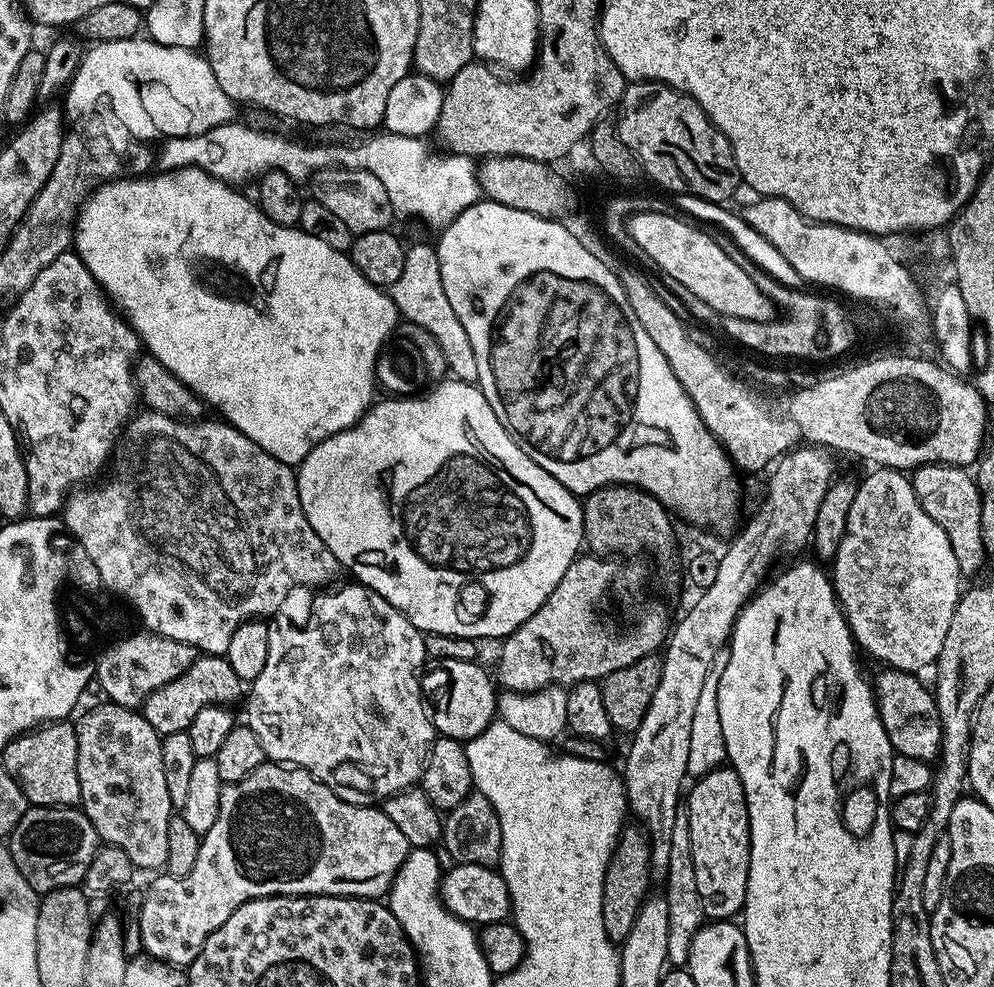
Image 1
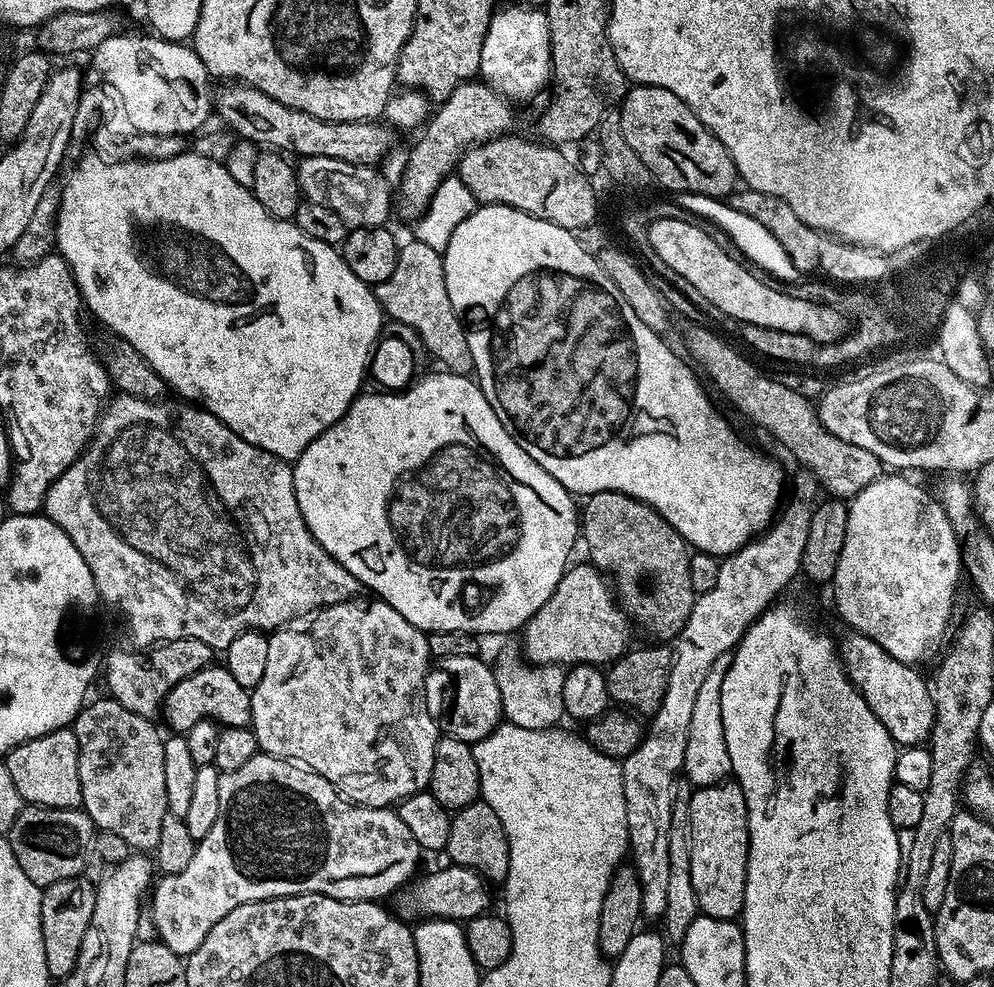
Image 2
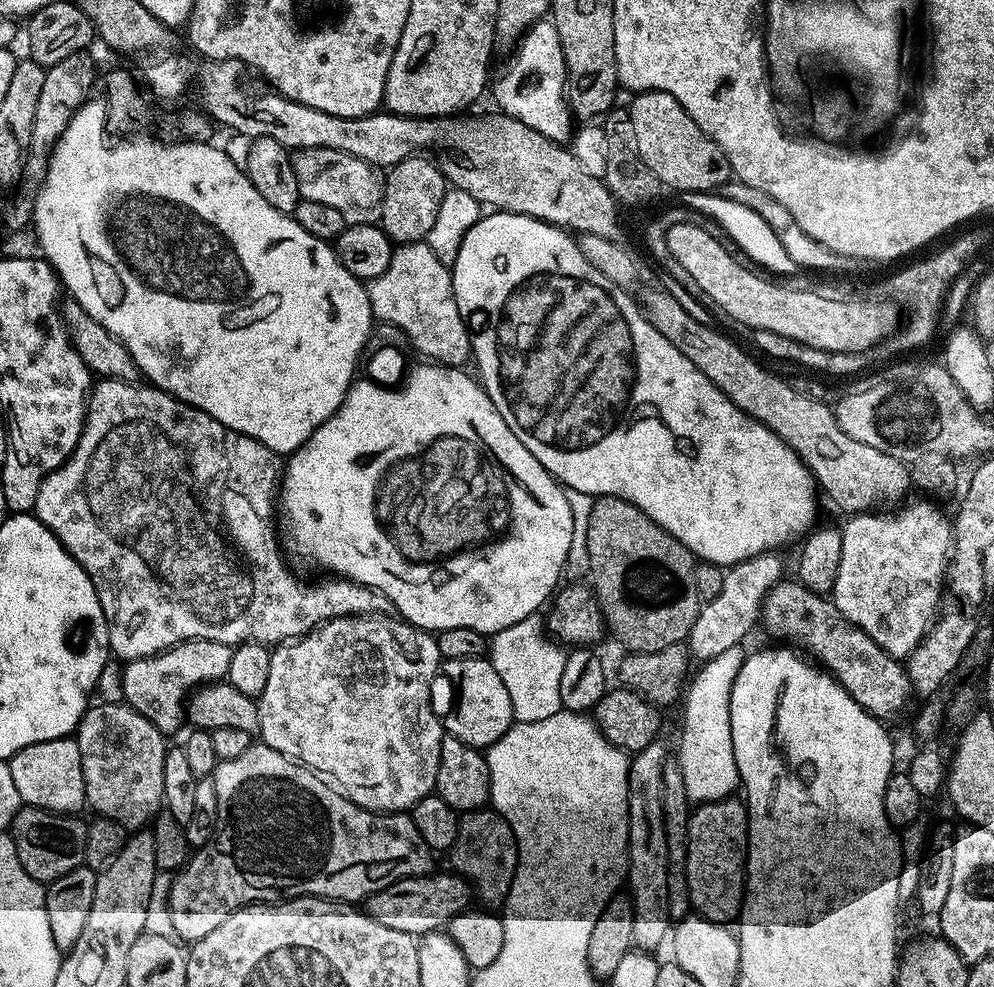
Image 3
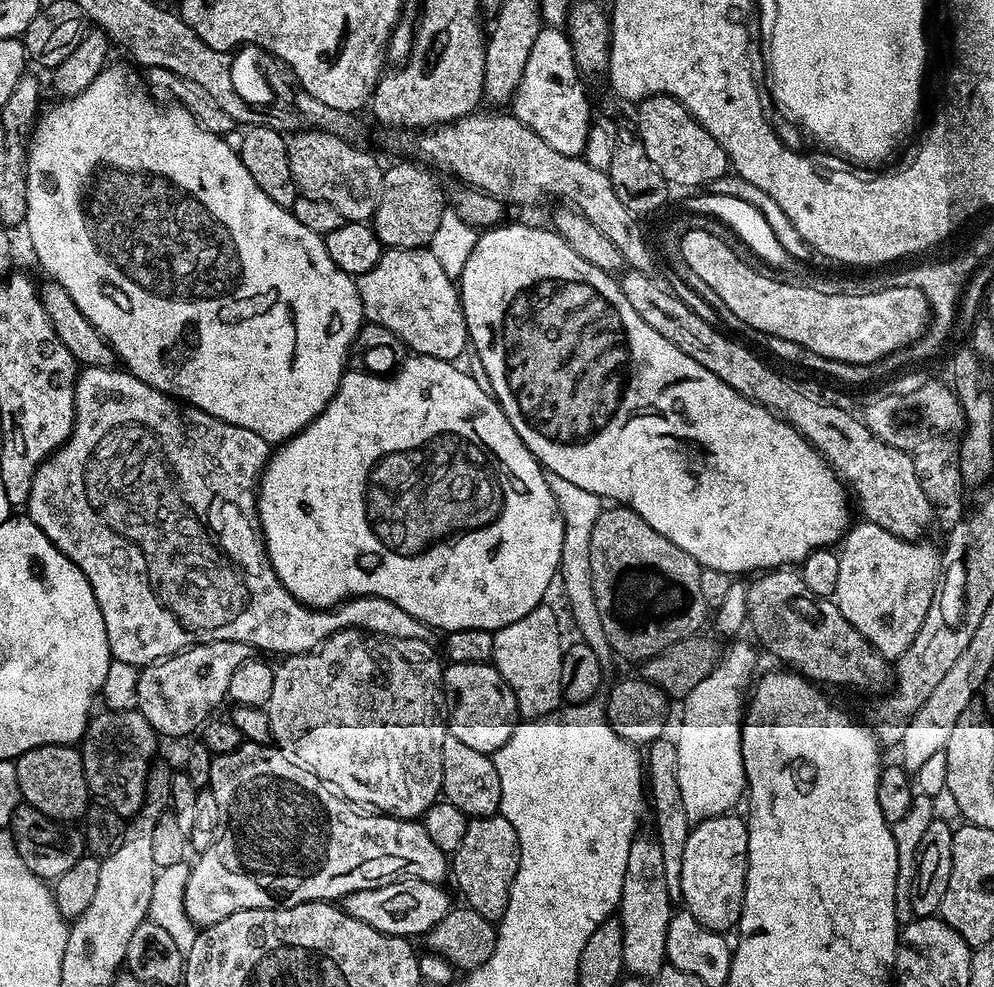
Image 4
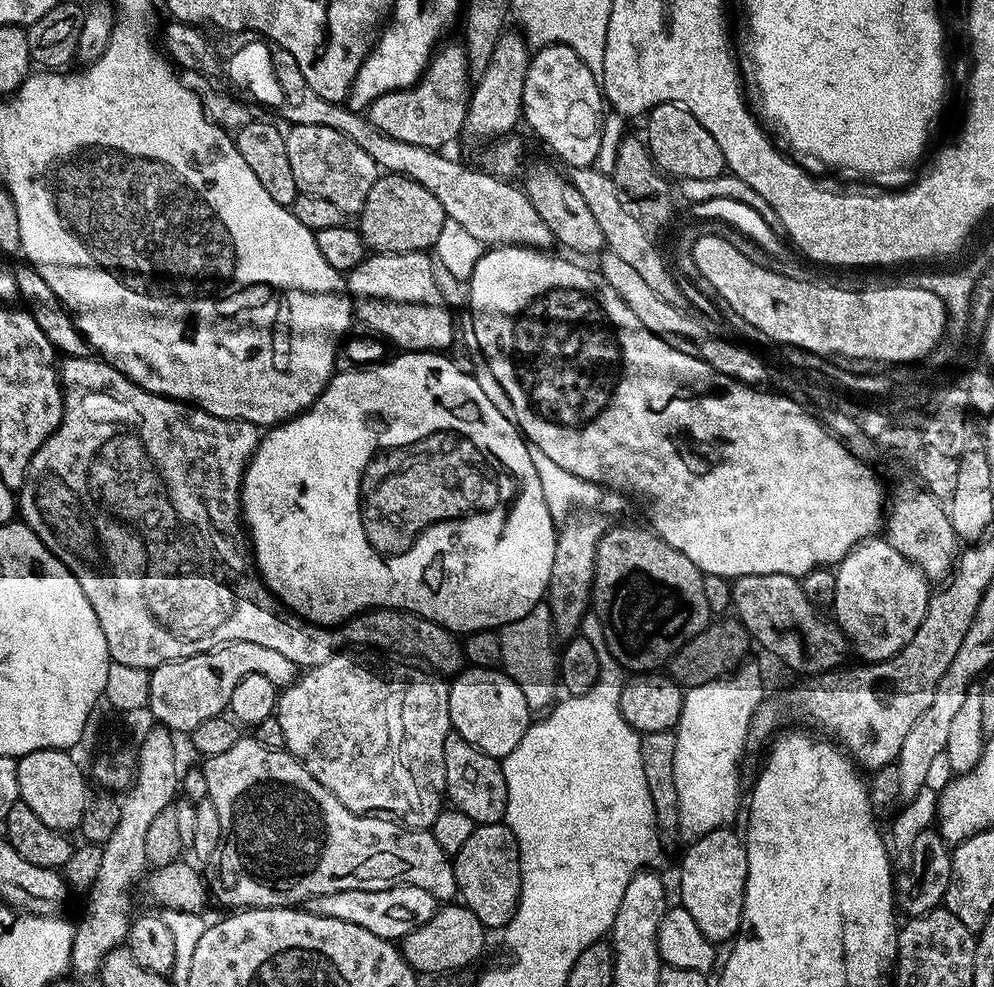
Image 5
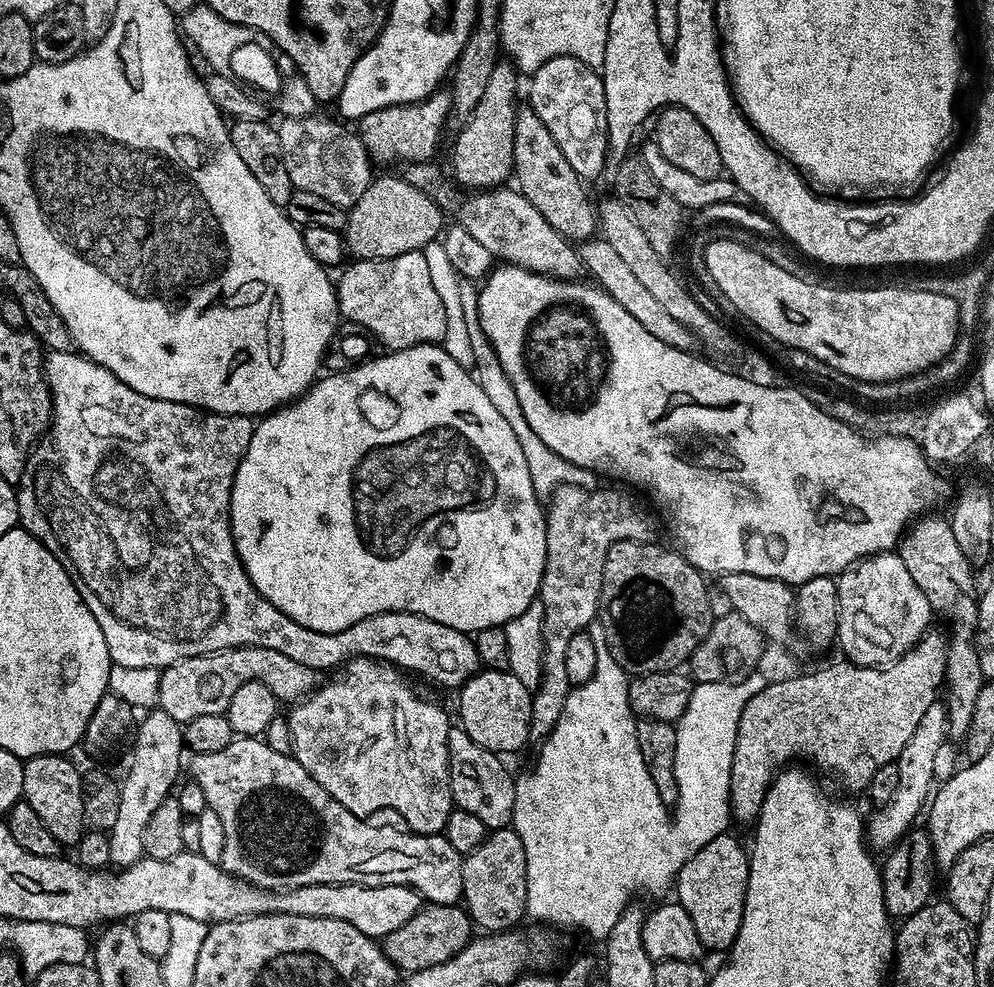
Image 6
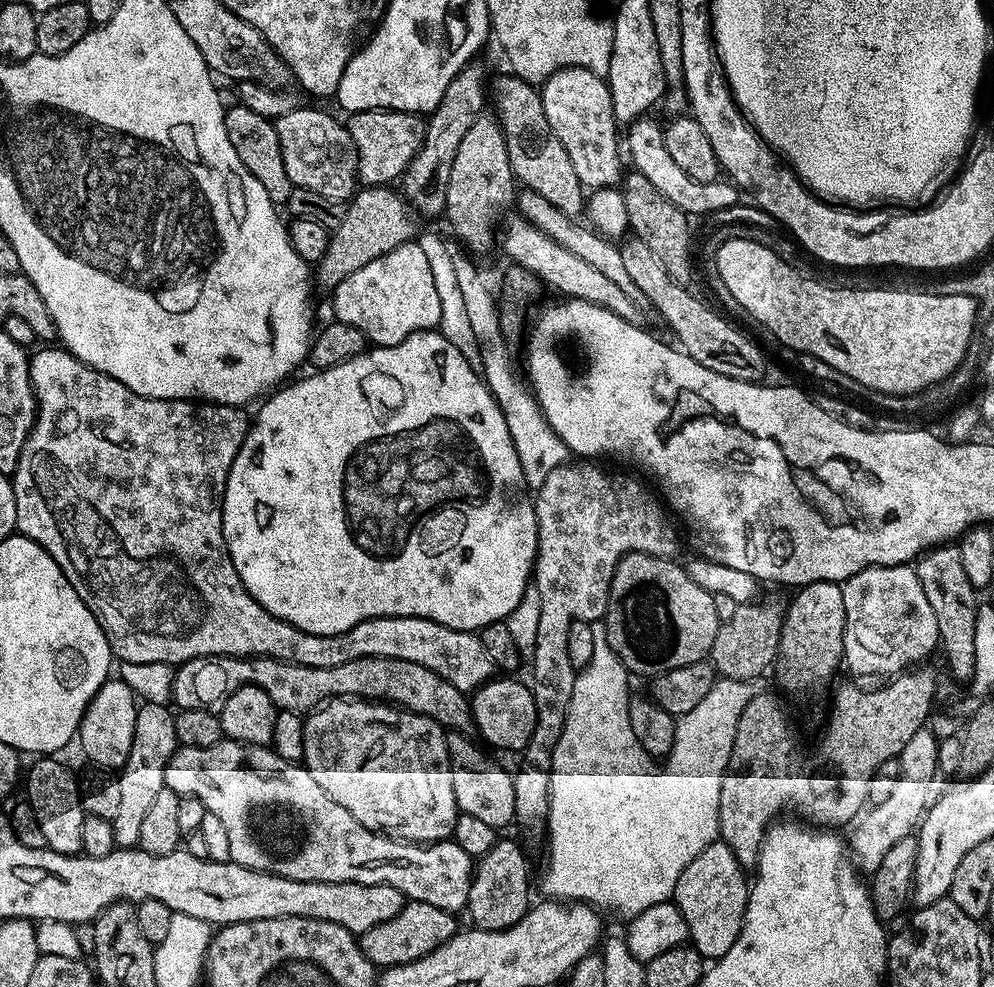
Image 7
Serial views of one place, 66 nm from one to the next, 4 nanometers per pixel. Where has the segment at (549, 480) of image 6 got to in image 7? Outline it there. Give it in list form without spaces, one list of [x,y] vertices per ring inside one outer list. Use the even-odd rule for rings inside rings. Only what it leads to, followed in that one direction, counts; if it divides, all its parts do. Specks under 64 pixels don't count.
[[[446,239],[446,250],[453,259],[454,271],[457,272],[458,286],[461,288],[469,323],[473,327],[474,338],[478,341],[478,350],[481,351],[482,378],[502,410],[503,417],[506,418],[506,426],[510,430],[515,453],[518,454],[518,460],[522,465],[524,483],[535,492],[541,488],[552,470],[569,461],[568,447],[554,434],[552,428],[549,428],[535,397],[522,382],[522,385],[518,382],[512,372],[508,356],[508,340],[500,328],[501,313],[496,308],[496,302],[485,280],[466,256],[468,254],[462,249],[459,241]]]

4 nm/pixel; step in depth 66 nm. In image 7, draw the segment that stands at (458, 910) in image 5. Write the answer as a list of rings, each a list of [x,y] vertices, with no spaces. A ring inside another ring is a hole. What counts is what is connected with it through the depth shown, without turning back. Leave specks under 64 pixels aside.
[[[408,900],[403,910],[394,918],[390,918],[390,922],[380,922],[378,926],[359,933],[360,948],[366,954],[366,958],[370,958],[370,962],[380,970],[409,964],[438,950],[455,936],[458,931],[456,919],[453,913],[438,906],[430,906],[430,902]]]

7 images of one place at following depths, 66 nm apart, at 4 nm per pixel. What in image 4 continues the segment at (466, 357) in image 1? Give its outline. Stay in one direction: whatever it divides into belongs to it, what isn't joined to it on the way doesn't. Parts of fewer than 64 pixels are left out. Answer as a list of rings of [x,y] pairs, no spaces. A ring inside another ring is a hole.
[[[431,247],[385,248],[378,266],[356,280],[365,321],[377,324],[397,336],[409,353],[439,360],[459,361],[470,341],[466,318],[460,305],[460,294],[453,277],[442,270]]]

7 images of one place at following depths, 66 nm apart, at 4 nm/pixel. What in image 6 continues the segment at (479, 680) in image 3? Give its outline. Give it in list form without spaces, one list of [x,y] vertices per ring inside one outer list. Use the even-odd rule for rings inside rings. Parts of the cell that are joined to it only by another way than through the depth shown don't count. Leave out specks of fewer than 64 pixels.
[[[493,668],[481,670],[460,685],[458,695],[460,695],[459,727],[464,728],[466,734],[470,734],[474,742],[478,742],[478,746],[497,754],[505,754],[504,752],[516,752],[523,744],[529,743],[532,692],[515,677],[514,673],[499,672]]]

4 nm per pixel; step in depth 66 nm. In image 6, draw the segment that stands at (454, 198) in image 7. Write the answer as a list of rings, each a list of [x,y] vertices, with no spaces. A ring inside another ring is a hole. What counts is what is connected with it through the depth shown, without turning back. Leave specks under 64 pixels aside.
[[[498,62],[490,74],[486,90],[474,106],[474,114],[459,129],[452,144],[452,176],[461,189],[487,190],[501,187],[504,180],[513,175],[514,122],[518,111],[516,104],[516,76],[518,72],[511,63]]]

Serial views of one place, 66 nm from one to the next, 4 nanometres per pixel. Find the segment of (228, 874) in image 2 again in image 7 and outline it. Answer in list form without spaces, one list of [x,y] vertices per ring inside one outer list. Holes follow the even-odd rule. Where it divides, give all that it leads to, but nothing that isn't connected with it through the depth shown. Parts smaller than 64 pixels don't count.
[[[227,738],[219,740],[214,746],[206,746],[205,748],[177,747],[176,753],[173,754],[166,766],[164,787],[174,790],[180,796],[197,796],[206,806],[208,812],[218,814],[218,819],[226,825],[226,830],[230,830],[231,863],[241,864],[250,870],[269,872],[275,876],[301,880],[302,882],[350,882],[353,880],[359,884],[385,884],[386,886],[394,886],[408,900],[430,902],[430,906],[438,906],[453,914],[459,913],[459,908],[461,910],[467,909],[474,871],[474,857],[466,854],[466,850],[462,850],[462,846],[458,846],[455,839],[438,840],[435,844],[414,844],[393,838],[383,832],[374,832],[372,829],[362,826],[358,822],[358,818],[354,818],[354,814],[350,814],[350,810],[346,810],[346,806],[338,806],[338,802],[334,802],[334,798],[330,798],[330,794],[326,794],[326,790],[322,790],[322,786],[318,786],[318,782],[314,782],[314,778],[309,774],[307,768],[300,764],[288,764],[271,747],[253,746]]]

